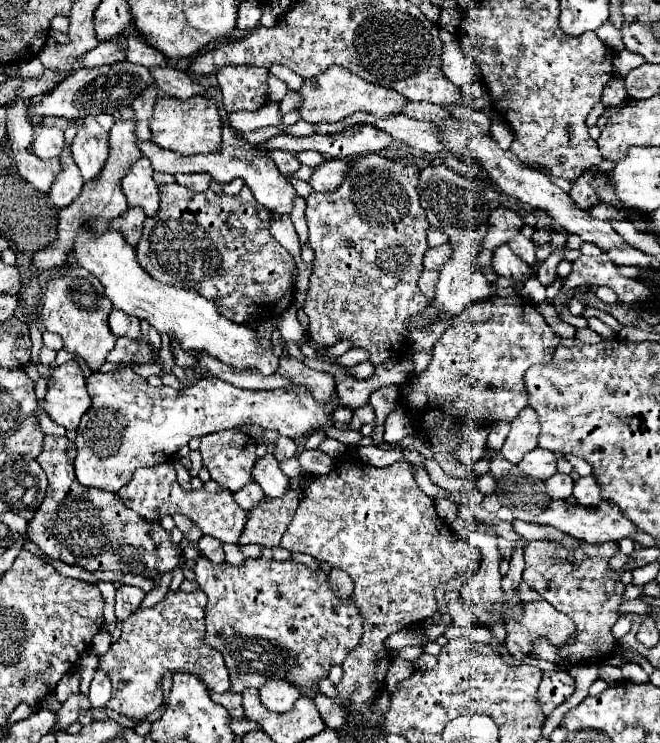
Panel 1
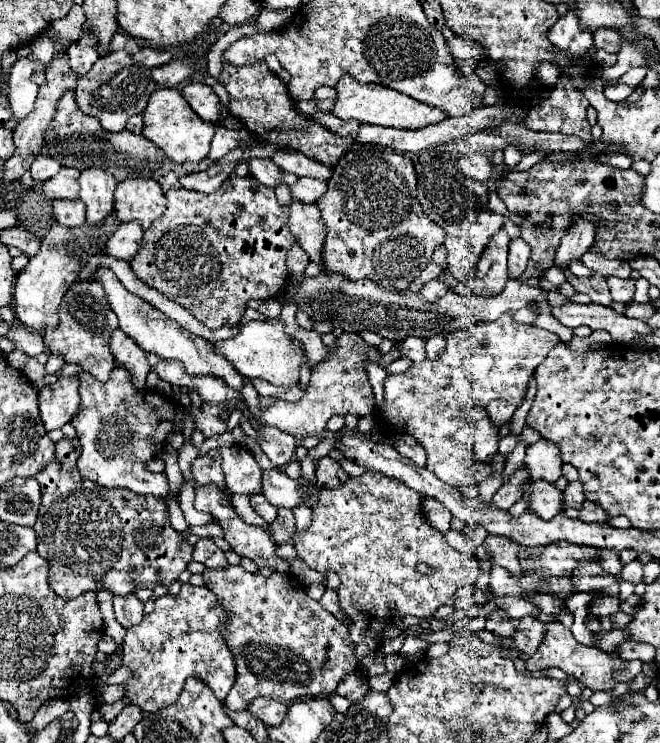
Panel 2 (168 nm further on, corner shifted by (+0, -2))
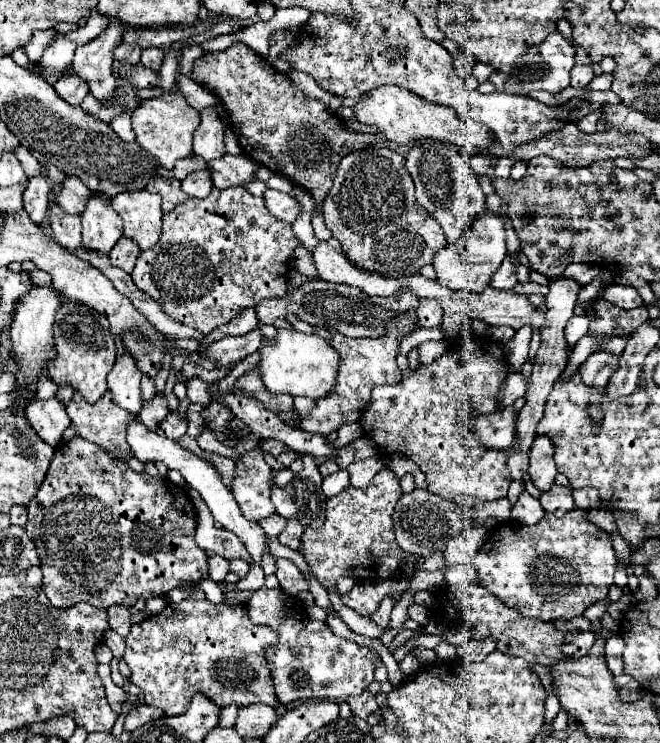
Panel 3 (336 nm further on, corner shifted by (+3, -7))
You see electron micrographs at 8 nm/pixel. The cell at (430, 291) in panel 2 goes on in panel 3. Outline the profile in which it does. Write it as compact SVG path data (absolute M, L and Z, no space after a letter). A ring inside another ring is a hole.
M420 301L416 315L422 327L440 327L442 323L442 307L436 301Z

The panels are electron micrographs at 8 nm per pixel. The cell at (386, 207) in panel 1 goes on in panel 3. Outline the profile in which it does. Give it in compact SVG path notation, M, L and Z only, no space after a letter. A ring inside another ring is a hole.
M366 147L362 151L352 151L338 163L334 185L324 199L322 213L324 223L342 245L344 255L358 269L368 269L368 273L382 273L384 277L412 277L418 275L426 263L432 263L434 253L446 245L446 237L440 225L424 211L414 199L414 183L406 171L404 157L386 147Z

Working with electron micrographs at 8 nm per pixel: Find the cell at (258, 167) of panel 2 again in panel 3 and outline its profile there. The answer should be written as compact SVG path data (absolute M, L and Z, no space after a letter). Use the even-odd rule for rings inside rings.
M224 155L220 159L214 159L208 163L208 169L212 171L212 181L214 187L218 189L228 189L234 185L244 185L256 181L256 171L258 163L250 161L246 155Z

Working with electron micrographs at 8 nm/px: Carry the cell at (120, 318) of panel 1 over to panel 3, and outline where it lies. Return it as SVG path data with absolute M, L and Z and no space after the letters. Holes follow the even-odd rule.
M122 353L112 371L108 373L108 389L112 391L114 397L114 405L138 415L140 407L142 407L142 393L140 393L140 379L142 373L138 373L136 369L136 361L134 357L130 357L130 353Z

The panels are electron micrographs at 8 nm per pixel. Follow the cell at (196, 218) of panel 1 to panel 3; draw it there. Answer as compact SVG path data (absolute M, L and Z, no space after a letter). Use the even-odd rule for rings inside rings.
M242 185L226 191L212 189L206 199L186 199L182 205L176 205L174 211L166 213L162 221L164 227L160 239L154 247L138 255L132 281L140 291L158 301L172 319L208 335L238 315L240 309L254 307L262 299L280 297L288 291L288 275L284 273L288 271L288 261L294 255L294 249L302 243L292 233L288 221L270 217L262 197L254 197Z

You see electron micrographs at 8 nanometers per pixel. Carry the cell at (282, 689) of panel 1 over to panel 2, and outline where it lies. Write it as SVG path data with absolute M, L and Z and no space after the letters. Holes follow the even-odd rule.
M257 698L247 708L257 720L261 720L265 726L279 726L283 722L283 716L287 716L287 706L277 700L265 700Z

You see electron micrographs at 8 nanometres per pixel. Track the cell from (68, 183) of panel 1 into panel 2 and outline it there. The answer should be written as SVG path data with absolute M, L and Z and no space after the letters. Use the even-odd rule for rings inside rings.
M53 200L53 214L61 226L77 228L85 222L85 204L81 200L77 200L77 202Z

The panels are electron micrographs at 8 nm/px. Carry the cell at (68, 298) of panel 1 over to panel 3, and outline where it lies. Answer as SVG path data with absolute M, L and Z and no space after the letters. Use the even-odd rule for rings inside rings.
M66 301L56 311L54 321L56 357L48 361L48 377L54 383L68 383L78 389L86 401L96 403L106 393L106 375L116 361L116 345L110 333L110 325L102 313L82 305L78 301Z

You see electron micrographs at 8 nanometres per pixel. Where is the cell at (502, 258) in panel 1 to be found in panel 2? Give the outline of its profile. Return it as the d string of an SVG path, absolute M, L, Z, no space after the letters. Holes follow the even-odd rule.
M505 230L493 234L489 244L485 246L485 252L481 254L481 260L475 268L475 276L469 282L469 288L473 294L481 296L495 296L503 290L507 276L507 250L509 250L509 236Z

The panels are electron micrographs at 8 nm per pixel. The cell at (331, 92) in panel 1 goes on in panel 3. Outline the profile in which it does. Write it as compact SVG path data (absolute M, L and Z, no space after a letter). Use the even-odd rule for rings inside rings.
M382 85L382 87L374 87L368 93L364 93L362 101L354 105L354 117L360 123L376 125L378 131L396 145L412 145L424 139L432 139L432 141L440 141L446 145L486 149L492 141L490 129L486 129L486 125L464 123L458 117L458 113L454 113L454 109L428 103L398 85Z

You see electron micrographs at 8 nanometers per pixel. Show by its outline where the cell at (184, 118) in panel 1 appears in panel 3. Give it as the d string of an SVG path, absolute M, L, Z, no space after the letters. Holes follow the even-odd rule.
M162 93L154 99L144 99L140 107L132 113L132 129L138 137L138 143L142 149L146 149L152 157L160 161L162 167L172 169L174 163L182 157L190 157L192 151L192 137L194 131L200 125L200 115L194 107L188 105L188 101L182 97L182 93Z

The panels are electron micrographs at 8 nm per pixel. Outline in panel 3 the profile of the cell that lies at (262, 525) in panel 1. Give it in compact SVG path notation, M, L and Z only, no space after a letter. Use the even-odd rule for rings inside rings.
M288 519L286 529L278 535L278 541L280 541L282 545L286 545L286 547L290 547L290 549L296 551L296 549L302 545L302 541L300 541L302 533L304 533L304 527L302 527L296 519Z

